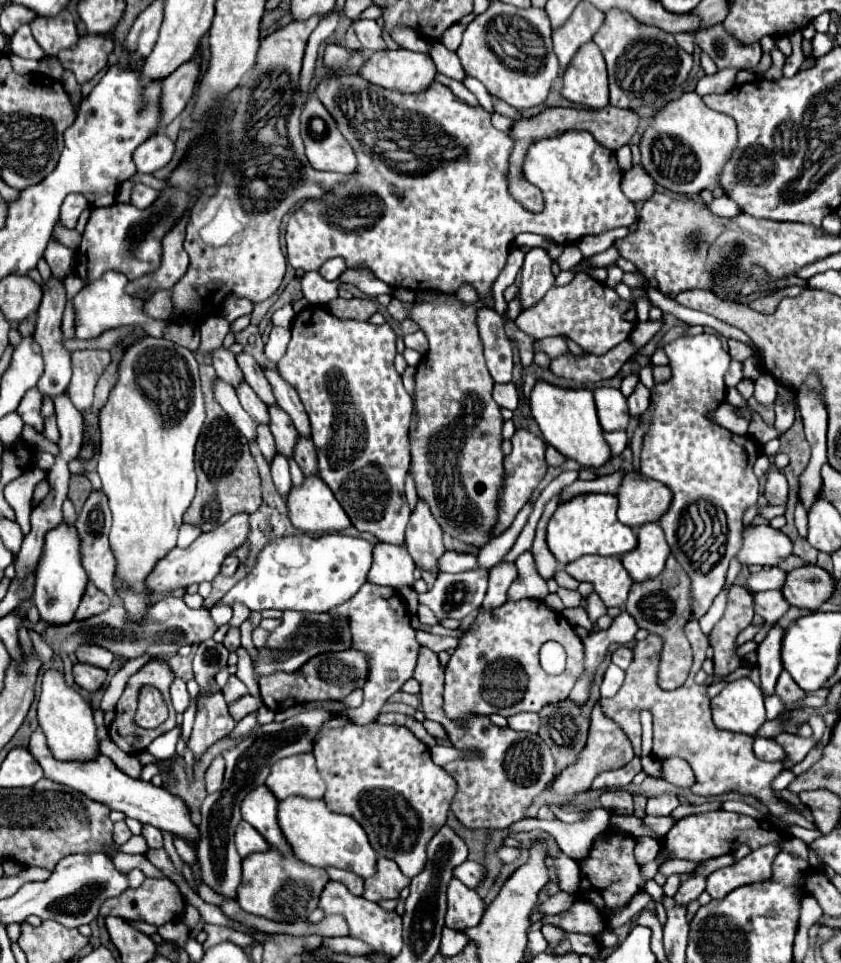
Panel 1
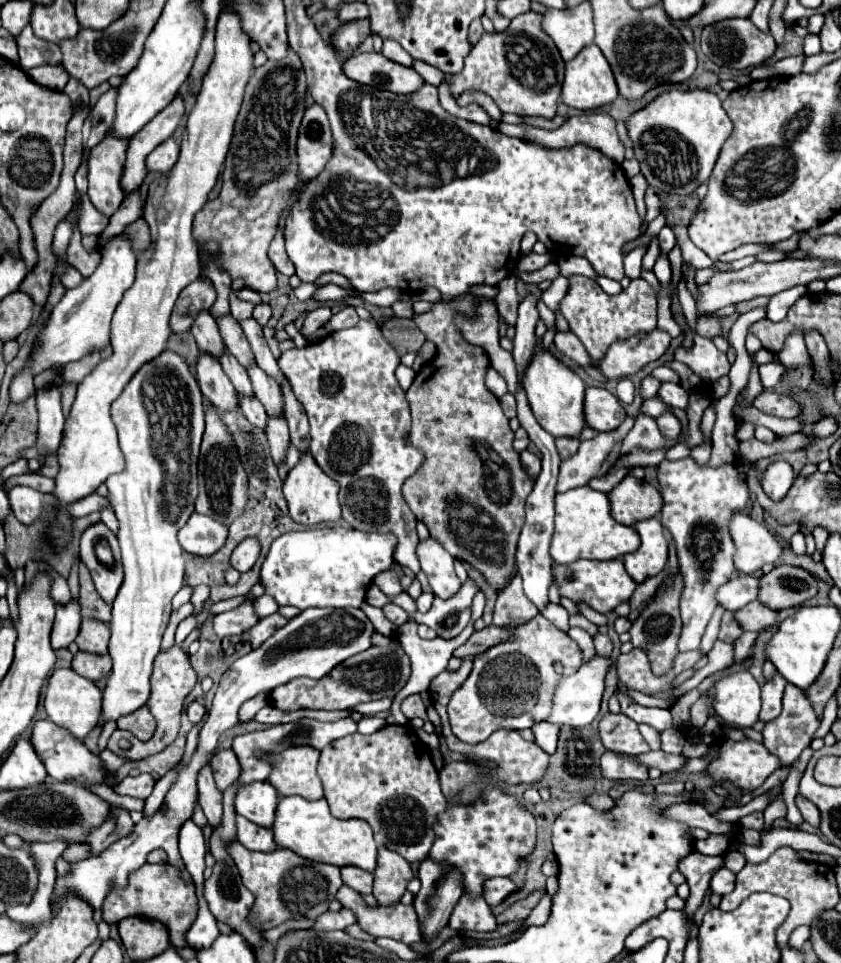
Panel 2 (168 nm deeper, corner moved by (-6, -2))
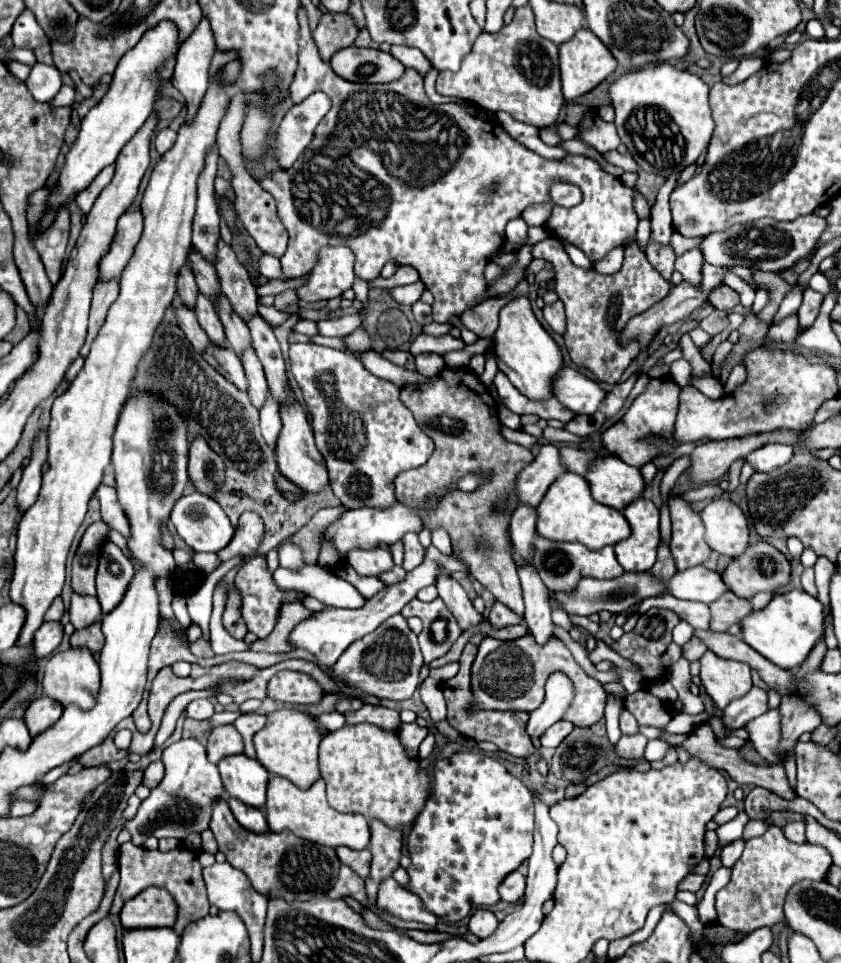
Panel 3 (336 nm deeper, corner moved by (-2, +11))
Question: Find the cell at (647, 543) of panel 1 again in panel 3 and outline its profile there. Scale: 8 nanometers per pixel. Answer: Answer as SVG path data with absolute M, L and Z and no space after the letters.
M638 498L626 506L622 514L628 520L632 534L614 546L616 558L624 570L650 570L654 566L656 548L660 542L658 508L650 500Z

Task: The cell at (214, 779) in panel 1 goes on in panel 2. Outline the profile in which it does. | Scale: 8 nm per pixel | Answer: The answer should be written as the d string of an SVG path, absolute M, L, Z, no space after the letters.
M222 749L214 755L212 773L214 773L214 779L216 779L216 787L220 791L224 791L238 777L240 765L238 765L236 755L232 753L232 749Z

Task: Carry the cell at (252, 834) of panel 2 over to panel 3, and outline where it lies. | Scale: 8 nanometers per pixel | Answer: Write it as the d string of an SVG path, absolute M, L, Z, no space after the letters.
M228 798L228 806L232 808L232 814L236 816L236 820L252 830L252 832L268 832L268 824L266 824L266 816L260 808L252 808L236 798Z

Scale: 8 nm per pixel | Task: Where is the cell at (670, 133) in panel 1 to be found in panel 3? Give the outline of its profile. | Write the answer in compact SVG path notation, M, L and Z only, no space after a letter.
M668 62L626 72L610 84L608 92L610 100L614 100L618 136L640 170L666 178L698 160L714 130L708 90L710 88L696 74L688 70L680 72Z

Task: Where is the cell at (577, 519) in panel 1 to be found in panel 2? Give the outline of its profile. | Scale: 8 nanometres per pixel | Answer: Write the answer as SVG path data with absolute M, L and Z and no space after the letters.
M584 485L556 495L556 529L550 545L550 555L556 563L574 563L578 559L618 559L626 553L634 553L638 547L638 533L632 527L624 527L614 521L606 493Z

